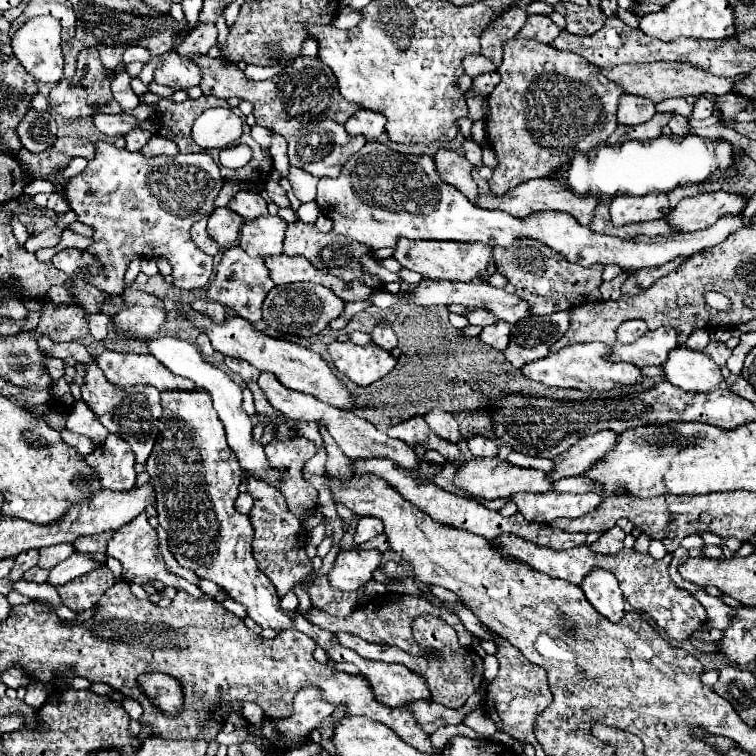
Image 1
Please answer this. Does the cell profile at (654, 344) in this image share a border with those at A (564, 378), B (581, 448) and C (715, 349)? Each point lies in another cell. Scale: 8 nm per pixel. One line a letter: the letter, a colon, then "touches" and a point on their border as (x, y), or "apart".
A: touches (619, 361)
B: apart
C: apart

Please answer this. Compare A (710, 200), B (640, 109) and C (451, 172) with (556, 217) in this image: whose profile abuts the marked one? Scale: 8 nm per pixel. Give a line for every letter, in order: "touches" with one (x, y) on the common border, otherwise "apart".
A: touches (710, 225)
B: apart
C: touches (449, 184)

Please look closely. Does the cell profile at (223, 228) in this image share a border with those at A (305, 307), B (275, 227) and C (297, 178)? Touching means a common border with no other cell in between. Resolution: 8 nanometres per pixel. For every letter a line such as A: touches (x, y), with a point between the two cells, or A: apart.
A: apart
B: touches (240, 227)
C: apart

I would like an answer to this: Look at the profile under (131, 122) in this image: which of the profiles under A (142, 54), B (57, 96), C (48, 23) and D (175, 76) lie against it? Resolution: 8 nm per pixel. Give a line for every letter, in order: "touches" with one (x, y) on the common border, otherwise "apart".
A: apart
B: touches (107, 113)
C: apart
D: apart

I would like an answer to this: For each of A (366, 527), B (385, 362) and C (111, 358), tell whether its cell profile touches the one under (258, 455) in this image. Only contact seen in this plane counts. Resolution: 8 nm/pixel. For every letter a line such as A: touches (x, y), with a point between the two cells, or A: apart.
A: apart
B: apart
C: touches (172, 371)

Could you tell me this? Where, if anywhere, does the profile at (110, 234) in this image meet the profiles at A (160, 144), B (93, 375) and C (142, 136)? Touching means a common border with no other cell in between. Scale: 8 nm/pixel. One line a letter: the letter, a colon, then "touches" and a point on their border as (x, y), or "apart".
A: touches (158, 155)
B: apart
C: touches (131, 150)

